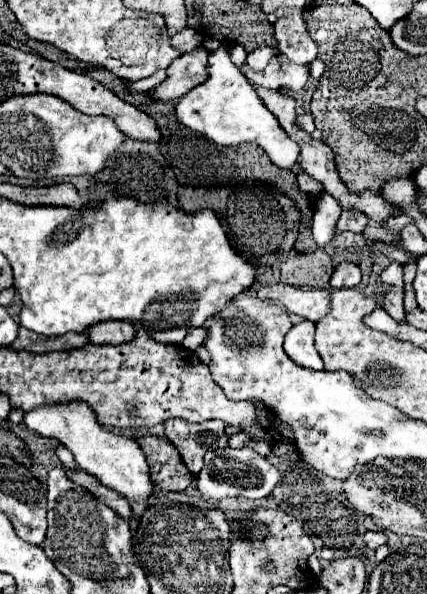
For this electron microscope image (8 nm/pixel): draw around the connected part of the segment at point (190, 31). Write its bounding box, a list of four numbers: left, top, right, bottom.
[170,27,203,52]

